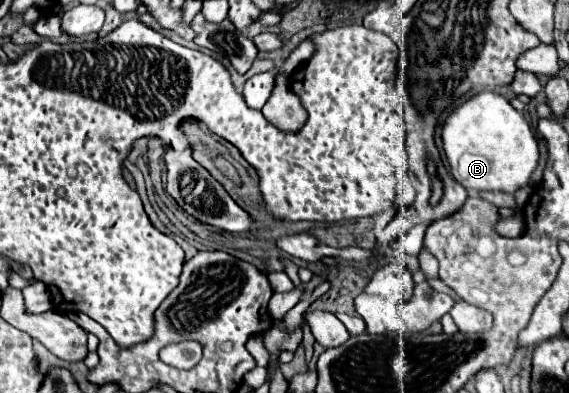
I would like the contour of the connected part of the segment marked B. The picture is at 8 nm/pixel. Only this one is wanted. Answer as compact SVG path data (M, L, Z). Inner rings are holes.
M482 90L480 94L466 100L462 106L458 106L448 116L448 120L442 128L442 142L444 142L444 152L450 162L450 172L452 172L454 180L472 192L490 190L490 192L516 194L522 186L530 184L530 178L532 178L534 170L538 168L538 160L540 160L538 142L536 142L528 122L524 120L524 116L520 112L516 112L506 98L502 98L500 94L494 94L490 90Z

